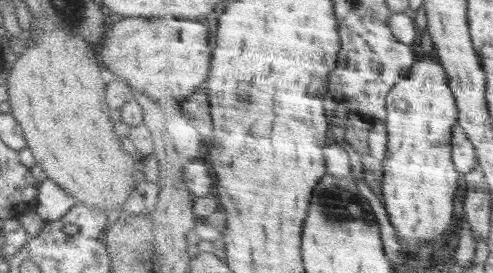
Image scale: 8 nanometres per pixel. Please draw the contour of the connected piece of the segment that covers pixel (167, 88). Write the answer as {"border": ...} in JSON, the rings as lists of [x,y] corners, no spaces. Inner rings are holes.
{"border":[[[144,18],[122,19],[106,33],[108,43],[97,52],[103,68],[124,78],[130,87],[154,102],[176,106],[191,98],[212,73],[211,29],[203,19]],[[184,33],[184,45],[182,45]],[[184,95],[184,97],[180,97]],[[168,97],[168,99],[162,99]]]}

